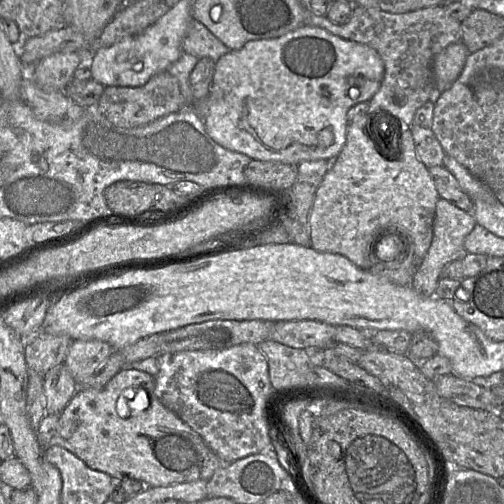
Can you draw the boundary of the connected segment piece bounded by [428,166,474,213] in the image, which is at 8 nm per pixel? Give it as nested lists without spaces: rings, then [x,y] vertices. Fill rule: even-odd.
[[[444,166],[430,167],[428,172],[440,198],[449,201],[467,213],[474,212],[473,201],[461,189],[456,178]]]

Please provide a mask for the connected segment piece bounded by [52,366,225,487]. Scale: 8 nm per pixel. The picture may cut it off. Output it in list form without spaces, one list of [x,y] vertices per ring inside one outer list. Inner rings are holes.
[[[130,366],[123,367],[104,387],[96,388],[81,388],[79,387],[75,395],[72,397],[68,405],[59,414],[59,424],[57,432],[52,439],[52,443],[59,445],[66,450],[72,452],[78,458],[86,463],[88,467],[94,470],[98,470],[108,474],[114,481],[118,482],[123,477],[136,479],[142,482],[146,487],[160,487],[169,486],[173,484],[180,484],[186,482],[192,482],[199,479],[206,480],[207,482],[211,479],[213,474],[225,463],[222,462],[219,457],[205,444],[199,434],[197,434],[188,424],[180,419],[174,412],[167,409],[158,400],[155,395],[155,377],[140,370],[131,368]],[[125,396],[127,406],[129,409],[129,416],[122,418],[118,415],[116,405],[119,397]]]

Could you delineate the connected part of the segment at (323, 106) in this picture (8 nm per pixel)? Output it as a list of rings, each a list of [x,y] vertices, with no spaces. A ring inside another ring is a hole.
[[[301,25],[297,29],[273,39],[253,40],[247,42],[241,49],[229,51],[219,58],[214,65],[214,73],[208,93],[208,113],[203,123],[210,137],[223,148],[244,154],[251,160],[277,161],[298,165],[303,161],[334,160],[346,141],[348,110],[361,102],[368,102],[376,94],[384,77],[384,63],[378,52],[373,48],[355,41],[345,40],[335,36],[325,29]]]

